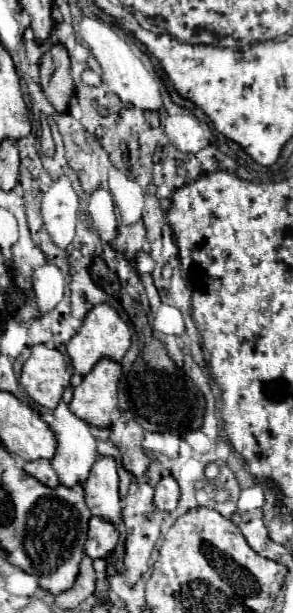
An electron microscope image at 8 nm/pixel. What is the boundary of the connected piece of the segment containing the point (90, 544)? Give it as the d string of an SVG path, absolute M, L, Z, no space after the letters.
M92 517L88 523L88 539L84 543L84 553L92 559L106 557L118 545L118 531L108 521Z

